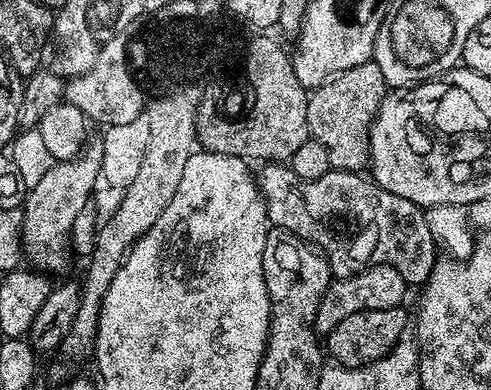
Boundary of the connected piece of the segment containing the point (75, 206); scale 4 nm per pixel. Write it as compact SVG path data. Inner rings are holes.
M91 137L74 159L55 161L42 178L29 187L22 205L23 255L35 269L46 274L62 271L72 259L74 221L89 205L90 194L99 183L104 158L101 137Z

